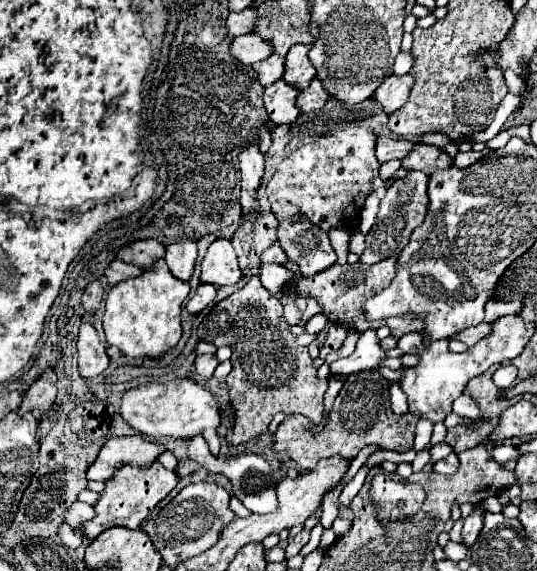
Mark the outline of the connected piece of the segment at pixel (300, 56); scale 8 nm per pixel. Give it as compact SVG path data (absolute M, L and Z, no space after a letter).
M295 44L287 54L287 74L283 76L283 80L291 86L297 86L299 90L305 90L317 74L317 70L307 58L309 50L311 44Z

